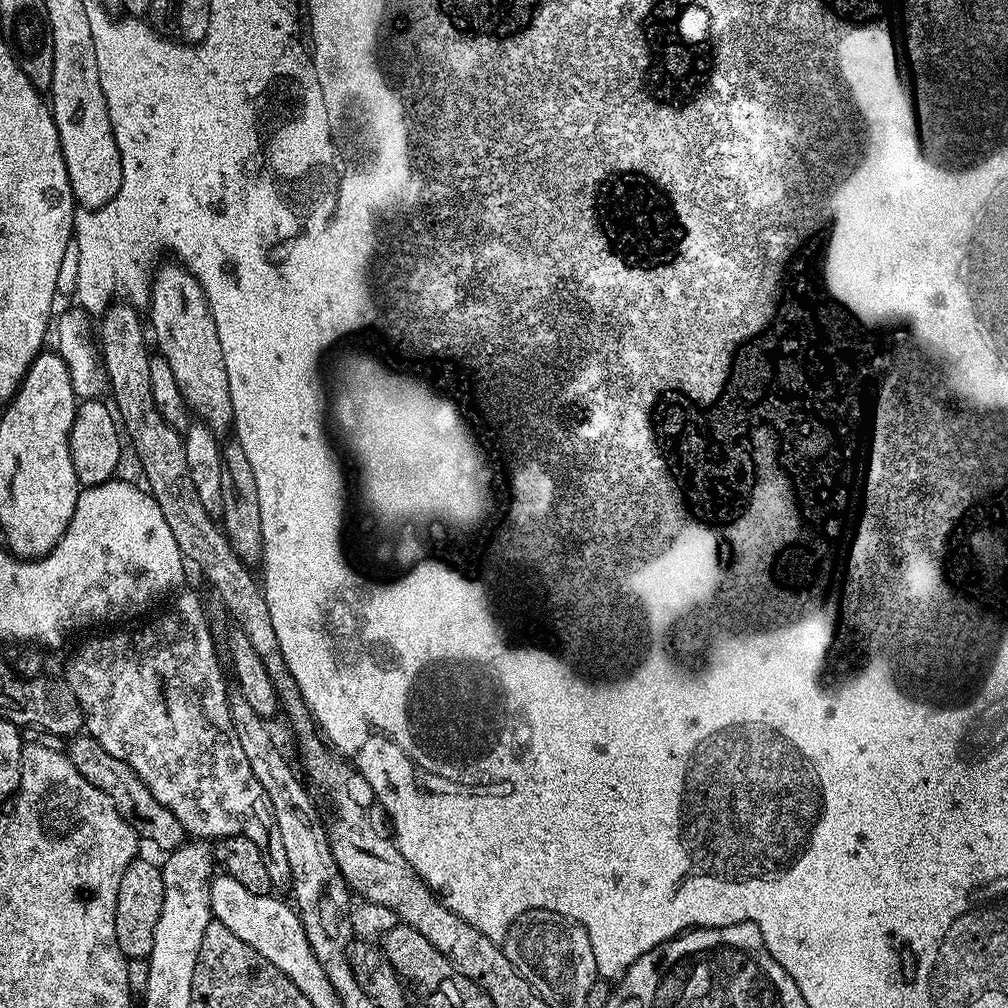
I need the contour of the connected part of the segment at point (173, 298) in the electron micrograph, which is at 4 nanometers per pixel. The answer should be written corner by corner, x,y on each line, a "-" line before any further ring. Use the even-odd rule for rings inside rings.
179,262
171,263
161,263
152,274
151,296
146,307
150,336
160,347
159,355
174,370
174,382
178,382
191,415
207,424
212,432
221,434
233,427
232,403
212,311
208,309
202,285
191,272

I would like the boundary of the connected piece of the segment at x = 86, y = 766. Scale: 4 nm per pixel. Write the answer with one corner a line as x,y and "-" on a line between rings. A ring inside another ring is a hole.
77,734
71,737
67,744
66,754
74,770
78,770
78,774
82,774
82,778
86,778
90,786
102,790
102,794
106,794
106,798
114,802
118,814
122,814
122,818
135,830
141,841
149,840
154,847
161,848
161,853
164,854
173,852
185,843
186,833
182,822
178,822
178,818
174,818
174,814
170,814
170,810
166,810
166,806
162,806
162,802
158,802
158,798
150,794
146,782
142,782
142,778
134,769
126,766
122,758
106,754
106,750
102,750
99,742
87,734

